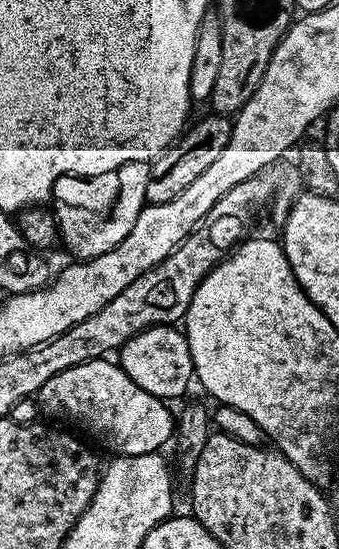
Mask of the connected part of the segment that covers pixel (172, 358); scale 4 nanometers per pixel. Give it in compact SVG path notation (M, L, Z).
M154 325L140 330L120 347L118 357L118 365L124 374L130 376L138 388L155 398L180 398L187 392L188 385L193 385L194 371L188 336L175 325Z

